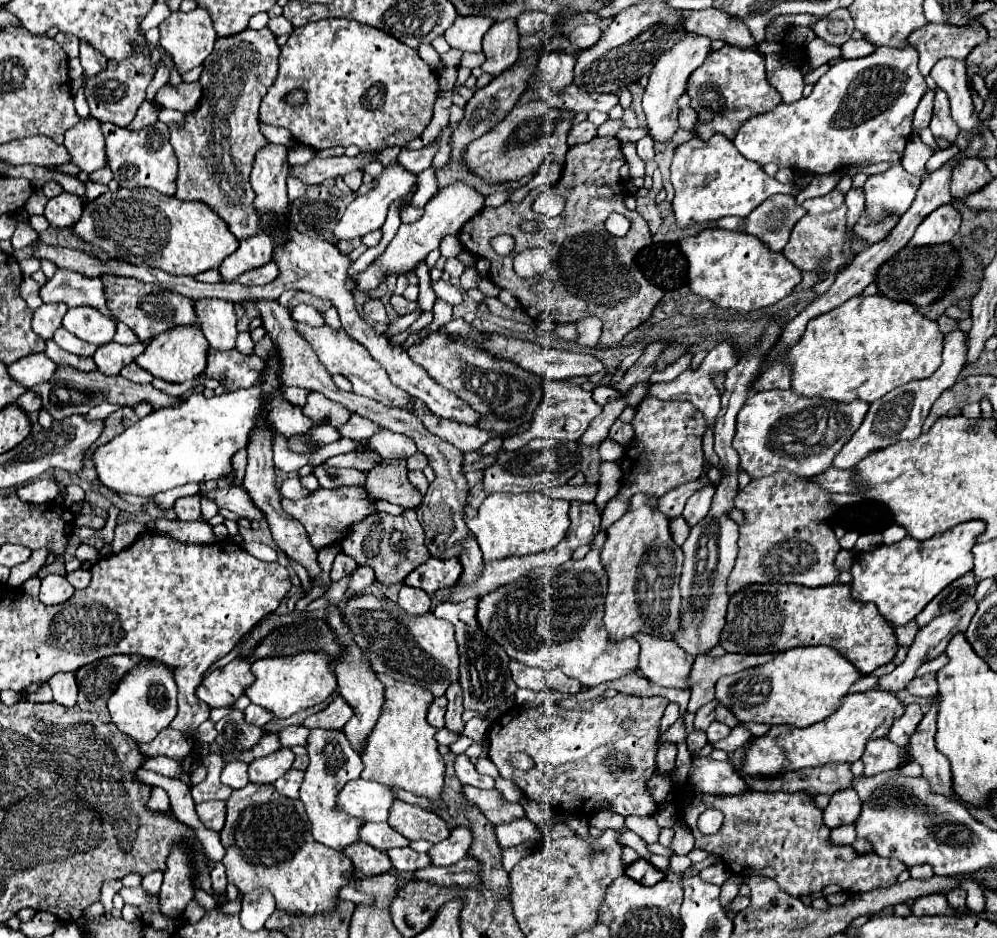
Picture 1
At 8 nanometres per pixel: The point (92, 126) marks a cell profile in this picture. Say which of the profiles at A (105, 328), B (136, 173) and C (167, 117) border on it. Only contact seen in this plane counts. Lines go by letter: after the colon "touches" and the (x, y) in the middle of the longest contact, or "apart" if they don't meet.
A: apart
B: touches (105, 142)
C: apart

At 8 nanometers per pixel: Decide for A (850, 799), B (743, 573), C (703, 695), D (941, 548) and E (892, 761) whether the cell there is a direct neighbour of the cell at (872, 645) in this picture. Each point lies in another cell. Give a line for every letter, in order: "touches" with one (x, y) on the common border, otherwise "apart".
A: apart
B: touches (784, 583)
C: touches (749, 653)
D: touches (870, 602)
E: apart

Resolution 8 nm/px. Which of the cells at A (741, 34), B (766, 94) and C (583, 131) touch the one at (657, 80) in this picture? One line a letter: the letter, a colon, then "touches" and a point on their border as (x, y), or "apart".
A: touches (699, 34)
B: touches (695, 70)
C: apart

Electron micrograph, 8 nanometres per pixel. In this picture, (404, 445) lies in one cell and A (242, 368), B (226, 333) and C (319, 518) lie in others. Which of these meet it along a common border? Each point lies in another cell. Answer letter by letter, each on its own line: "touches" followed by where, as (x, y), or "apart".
A: apart
B: apart
C: apart

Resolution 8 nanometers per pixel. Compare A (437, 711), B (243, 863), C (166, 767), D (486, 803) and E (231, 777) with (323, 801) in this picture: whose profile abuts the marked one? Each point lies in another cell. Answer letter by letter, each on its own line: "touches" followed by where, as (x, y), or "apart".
A: apart
B: touches (311, 829)
C: apart
D: apart
E: apart

